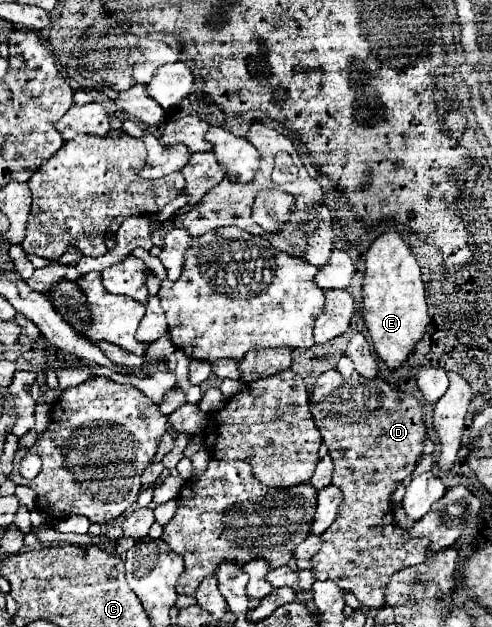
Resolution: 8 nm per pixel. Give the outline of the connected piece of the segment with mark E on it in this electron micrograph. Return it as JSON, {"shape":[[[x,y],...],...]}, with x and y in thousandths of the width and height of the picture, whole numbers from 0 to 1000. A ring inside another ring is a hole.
{"shape":[[[783,370],[754,389],[742,405],[742,421],[746,431],[738,447],[738,510],[754,533],[766,568],[791,590],[807,590],[843,558],[848,545],[860,542],[876,520],[856,427],[835,405],[835,396],[803,370]]]}

